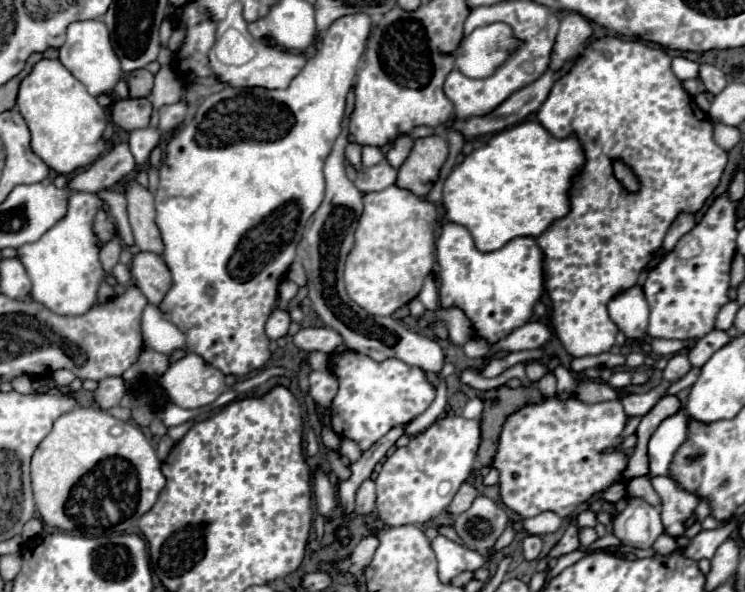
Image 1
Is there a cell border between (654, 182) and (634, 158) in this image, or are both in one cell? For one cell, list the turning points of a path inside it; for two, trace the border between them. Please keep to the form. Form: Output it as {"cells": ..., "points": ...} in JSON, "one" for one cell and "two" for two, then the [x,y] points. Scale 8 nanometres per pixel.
{"cells":"one","points":[[659,181],[650,173]]}

